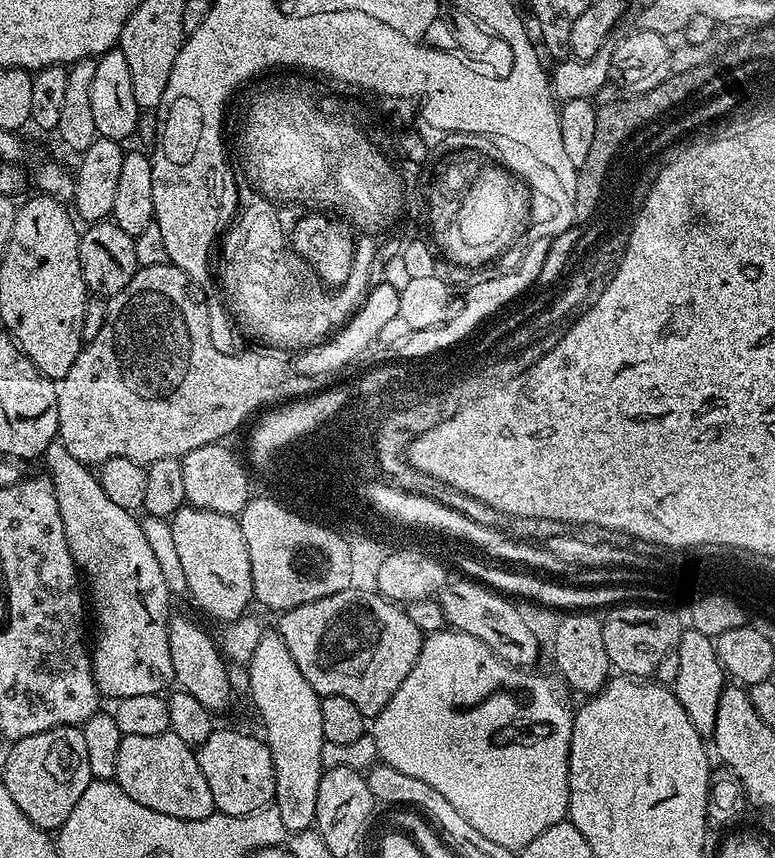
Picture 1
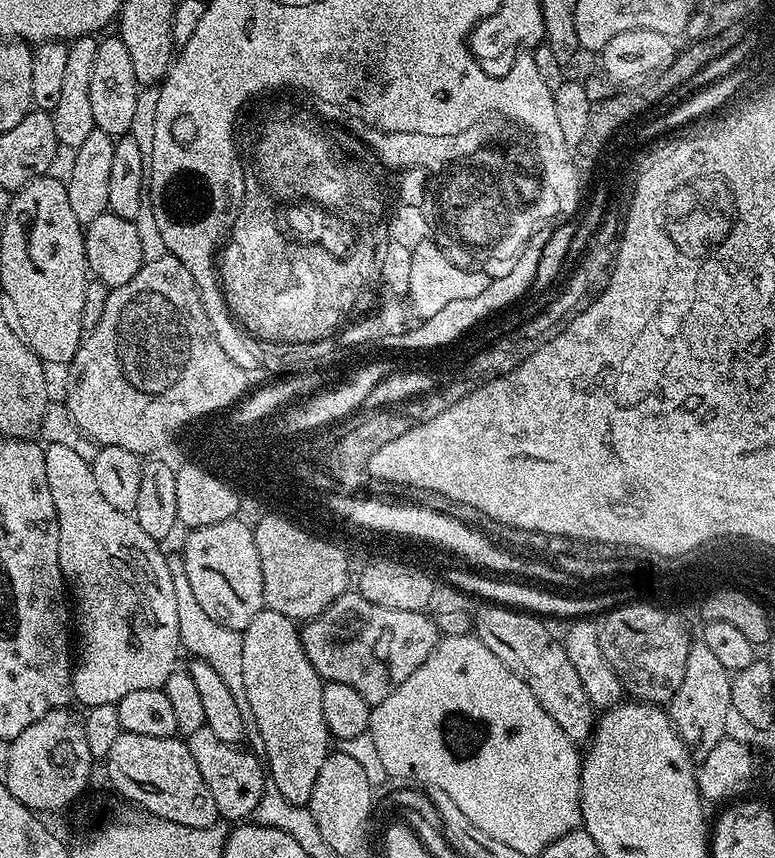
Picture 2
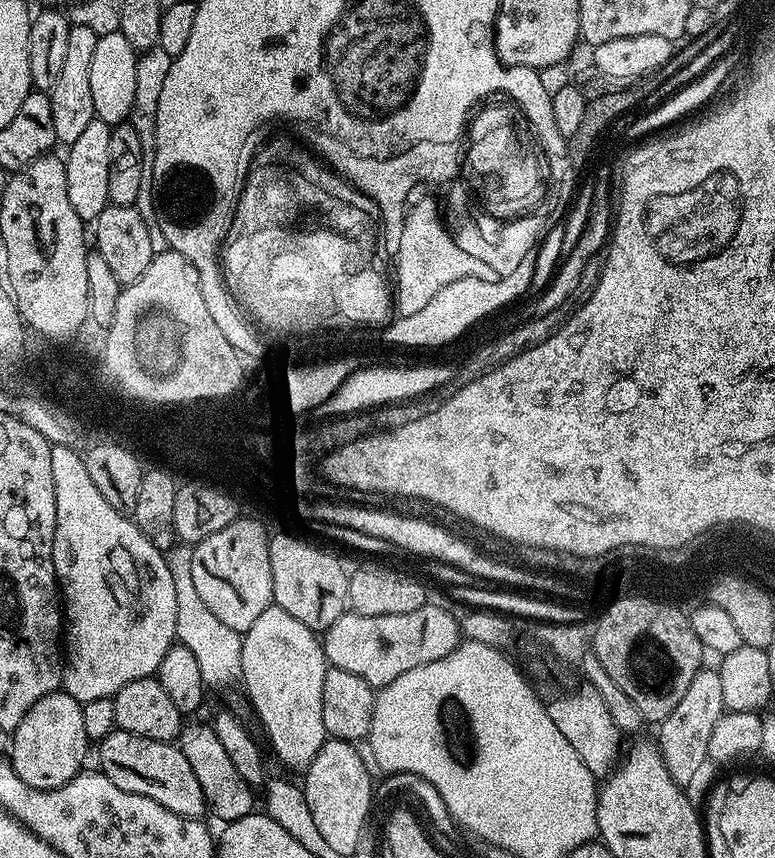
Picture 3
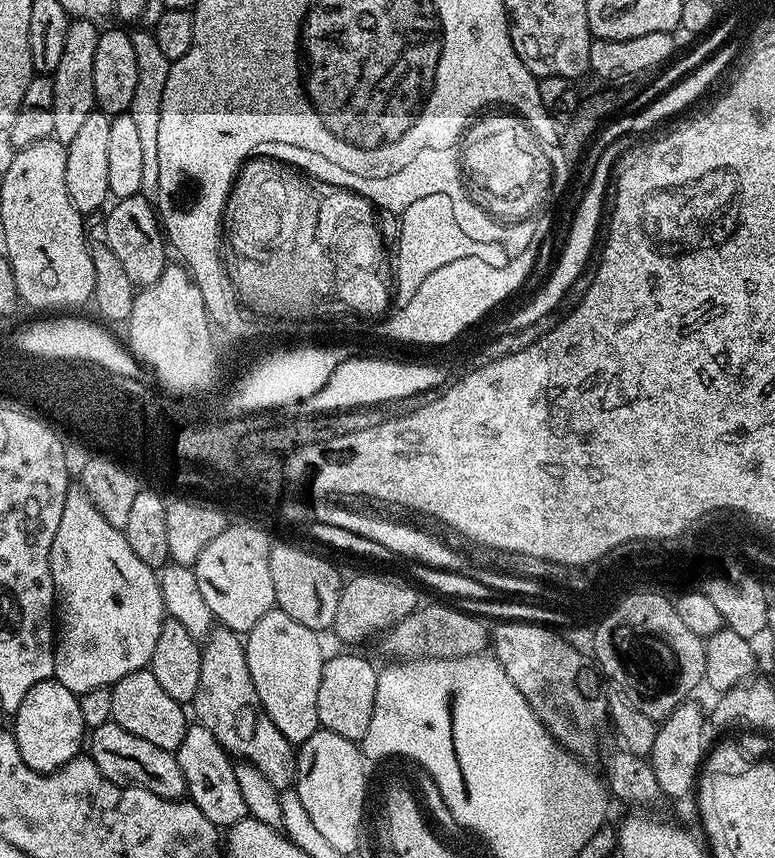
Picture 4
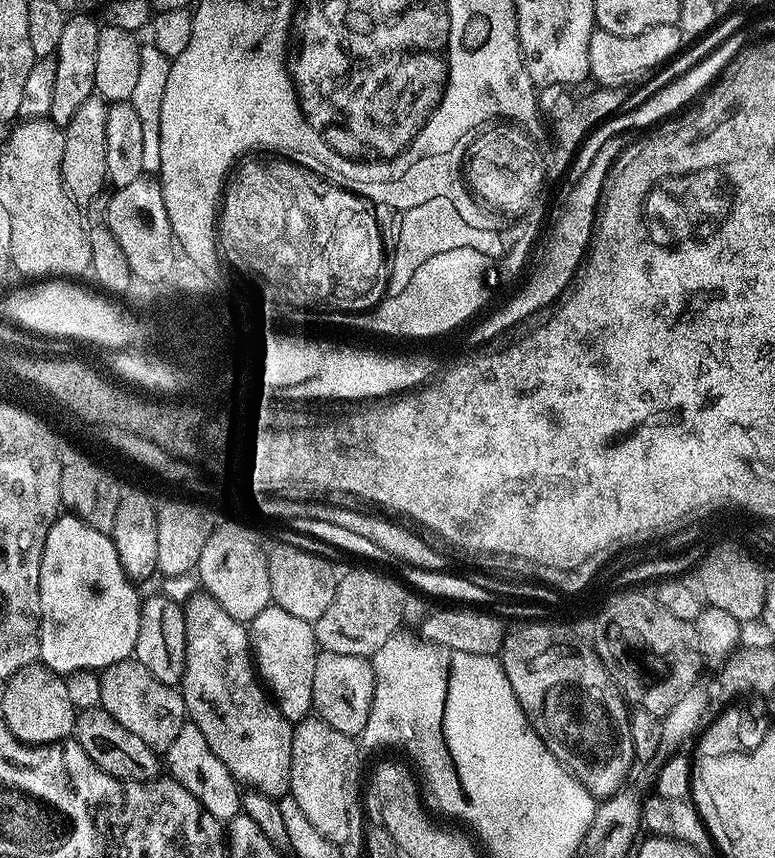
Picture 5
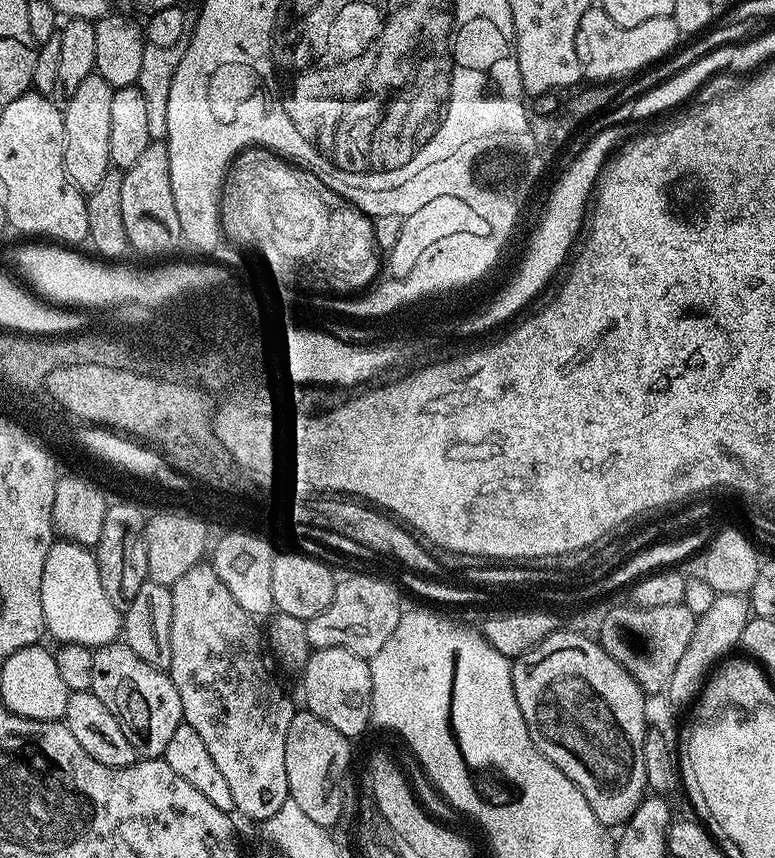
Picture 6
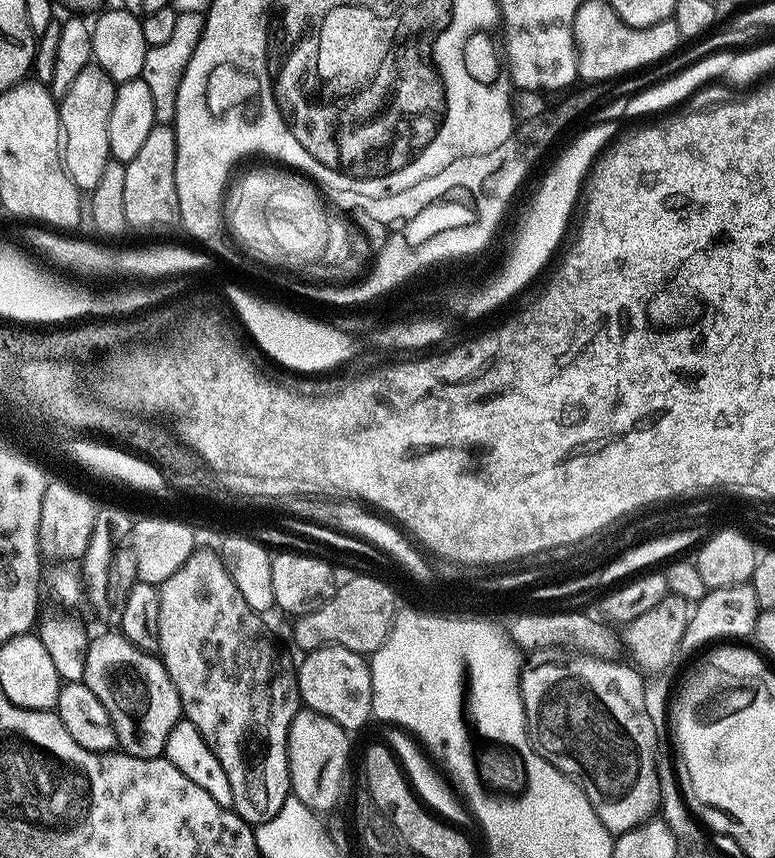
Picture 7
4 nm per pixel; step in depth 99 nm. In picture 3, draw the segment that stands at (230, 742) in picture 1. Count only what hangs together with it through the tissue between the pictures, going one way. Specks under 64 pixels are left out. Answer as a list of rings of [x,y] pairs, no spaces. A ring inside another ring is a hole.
[[[185,723],[180,729],[178,746],[182,754],[186,754],[186,762],[190,762],[194,775],[198,777],[198,786],[202,786],[202,794],[208,803],[209,813],[213,812],[220,822],[227,822],[249,816],[254,811],[254,804],[252,804],[254,789],[244,781],[242,774],[238,774],[238,769],[230,763],[230,757],[222,747],[222,742],[218,742],[218,734],[214,734],[211,723]]]

